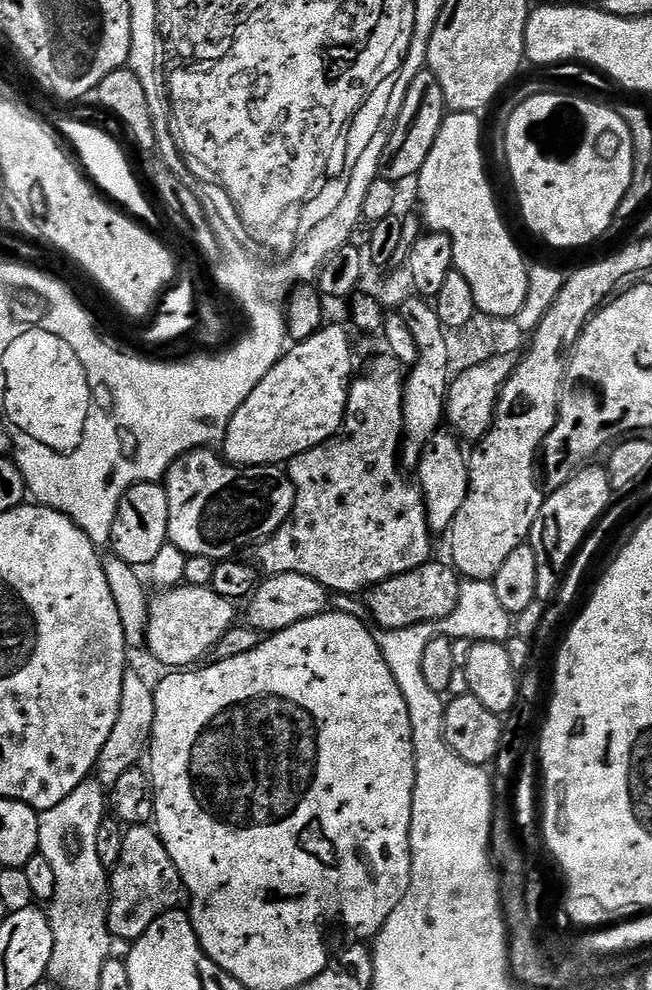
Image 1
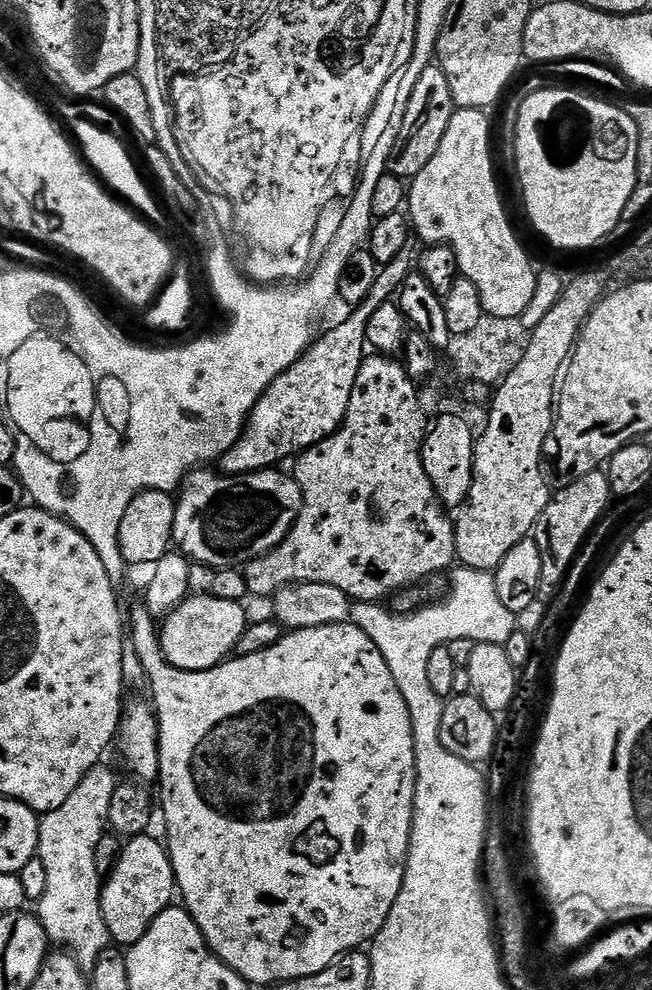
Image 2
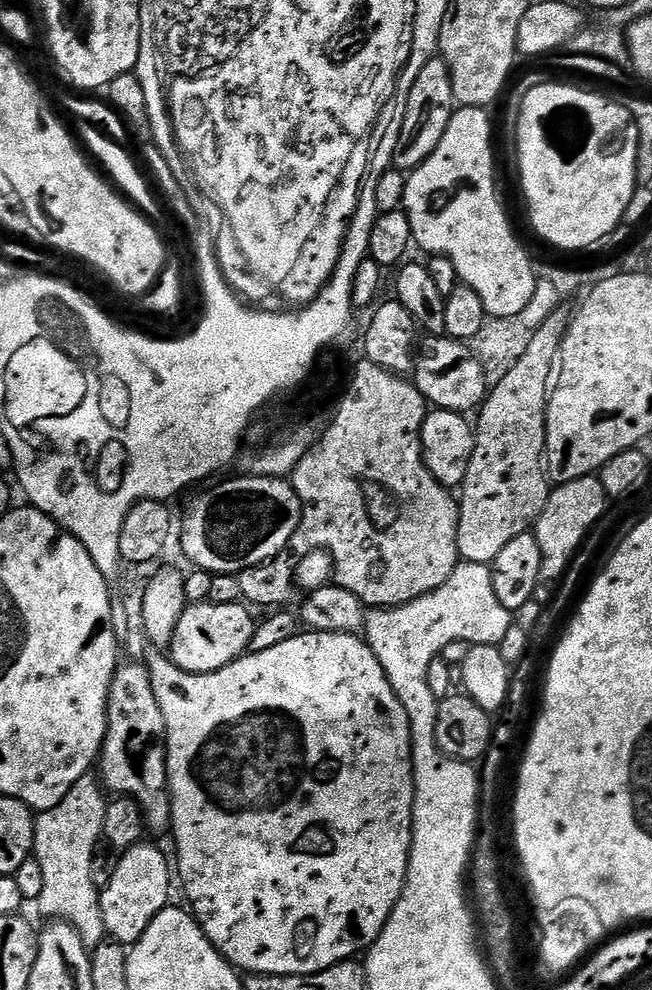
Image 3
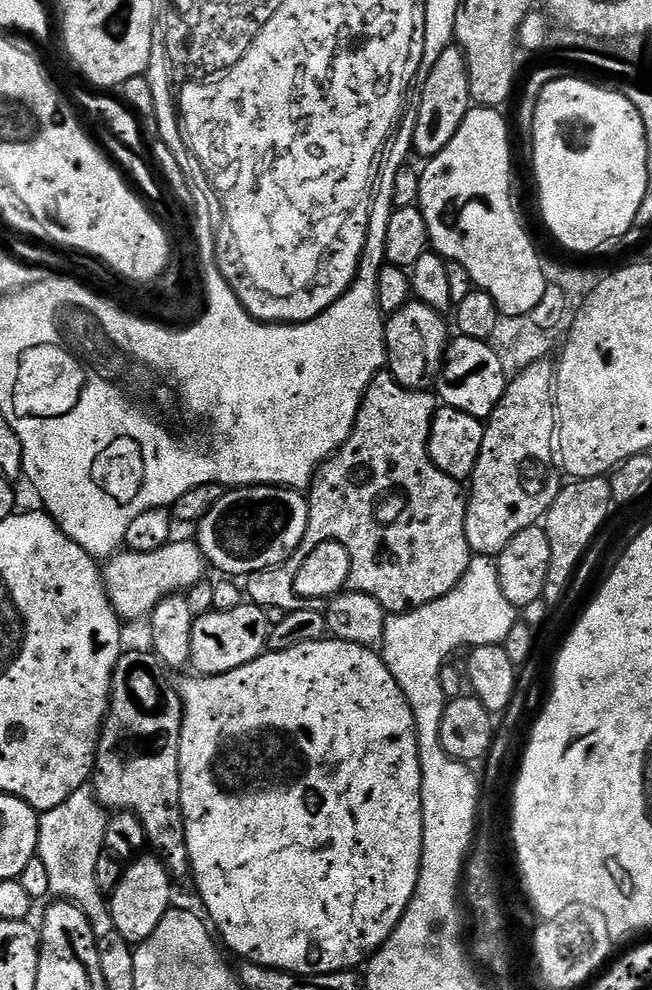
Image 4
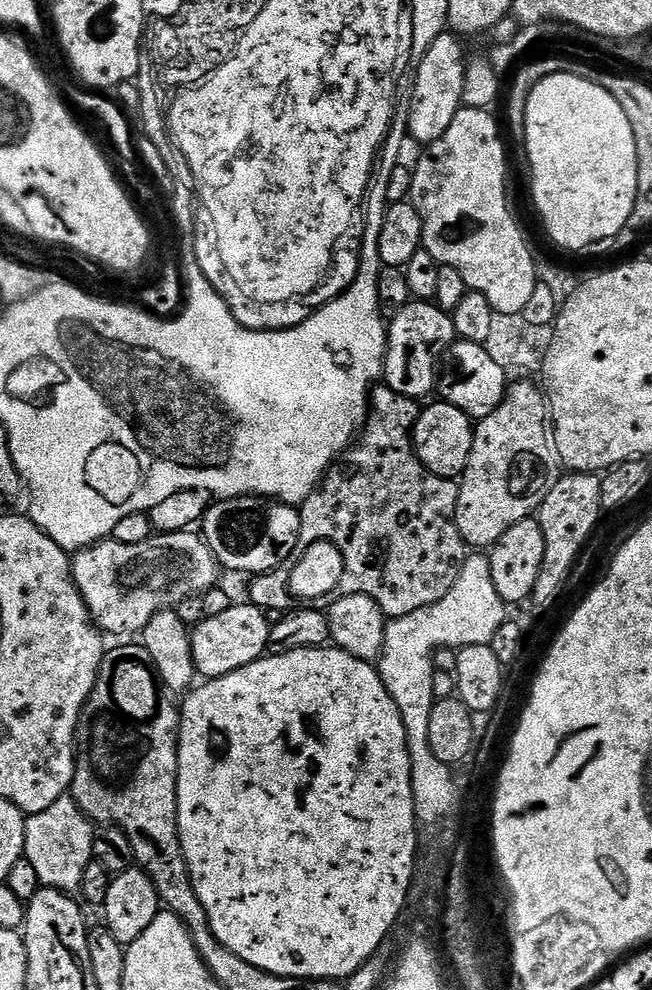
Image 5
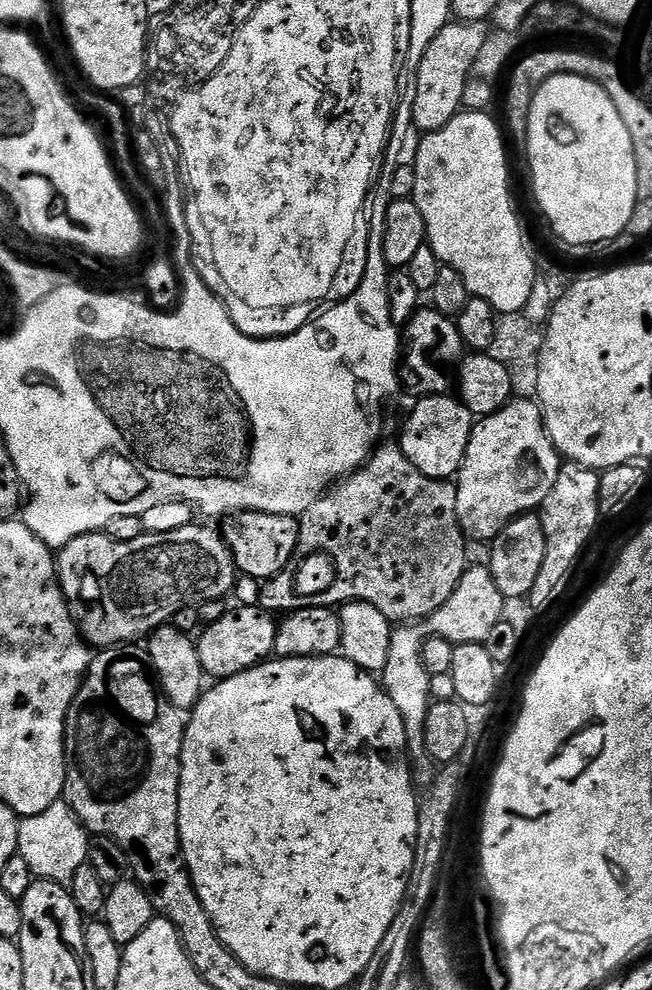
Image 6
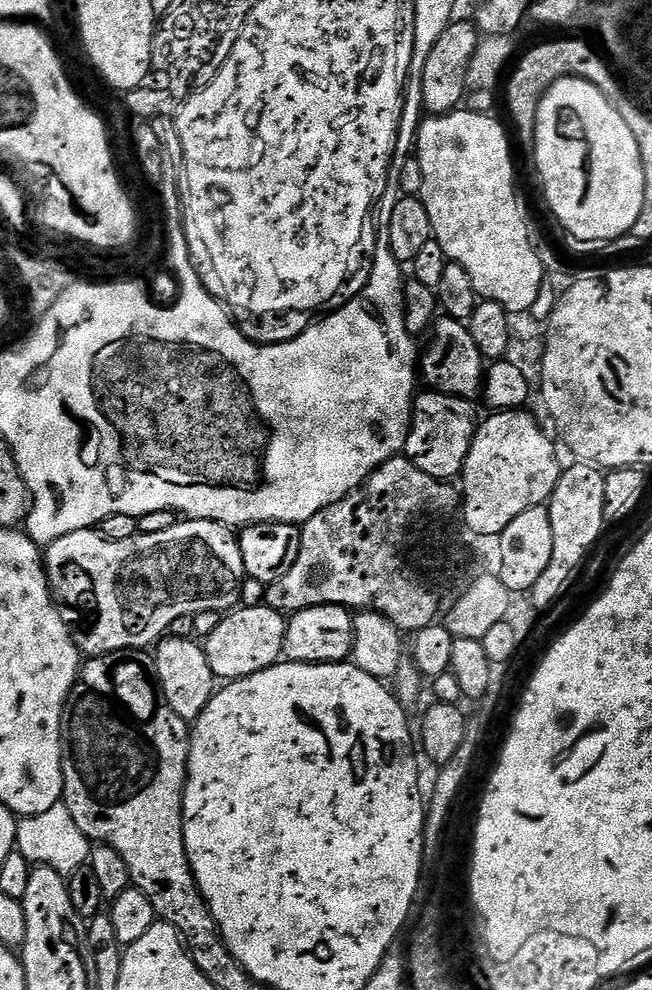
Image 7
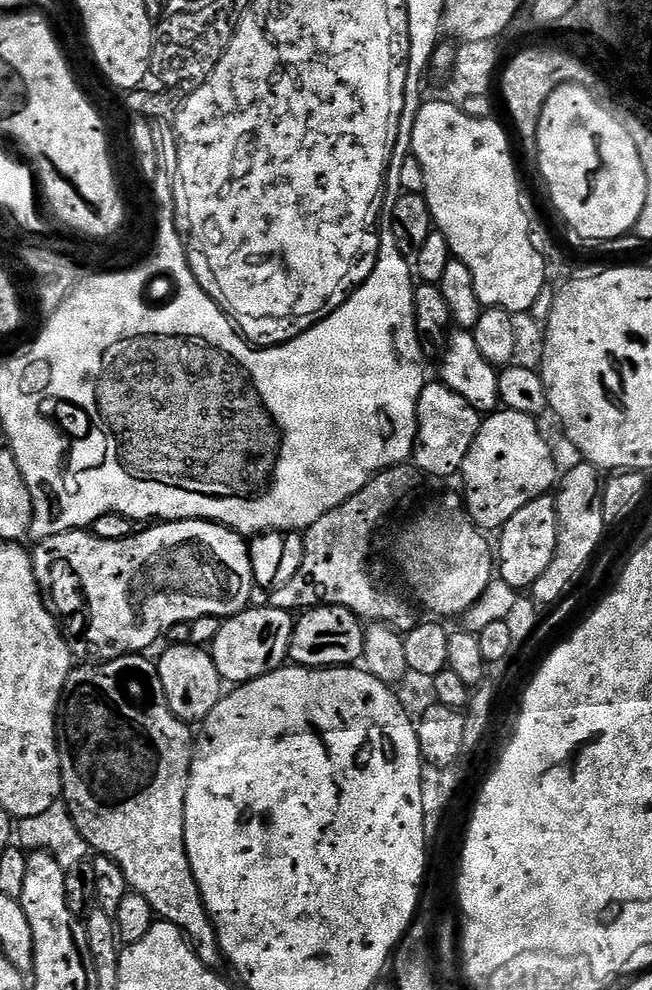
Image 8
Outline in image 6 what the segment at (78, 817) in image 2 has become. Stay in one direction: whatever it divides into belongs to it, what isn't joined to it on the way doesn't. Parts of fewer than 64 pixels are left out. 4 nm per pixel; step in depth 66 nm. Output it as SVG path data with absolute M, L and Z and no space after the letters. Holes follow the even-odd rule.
M63 799L54 802L42 814L25 816L20 820L20 843L18 855L26 858L32 867L33 877L41 880L59 880L70 882L74 878L74 870L88 862L88 841L90 833L74 814L74 810Z

